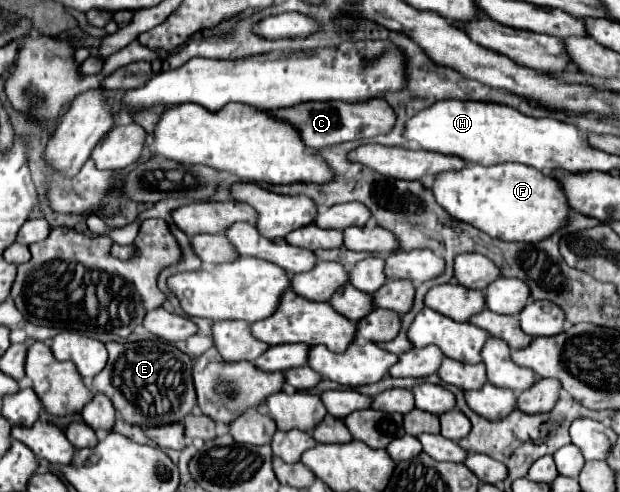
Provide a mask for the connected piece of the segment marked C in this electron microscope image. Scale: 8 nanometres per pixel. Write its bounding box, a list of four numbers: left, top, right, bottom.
[270,99,396,151]

